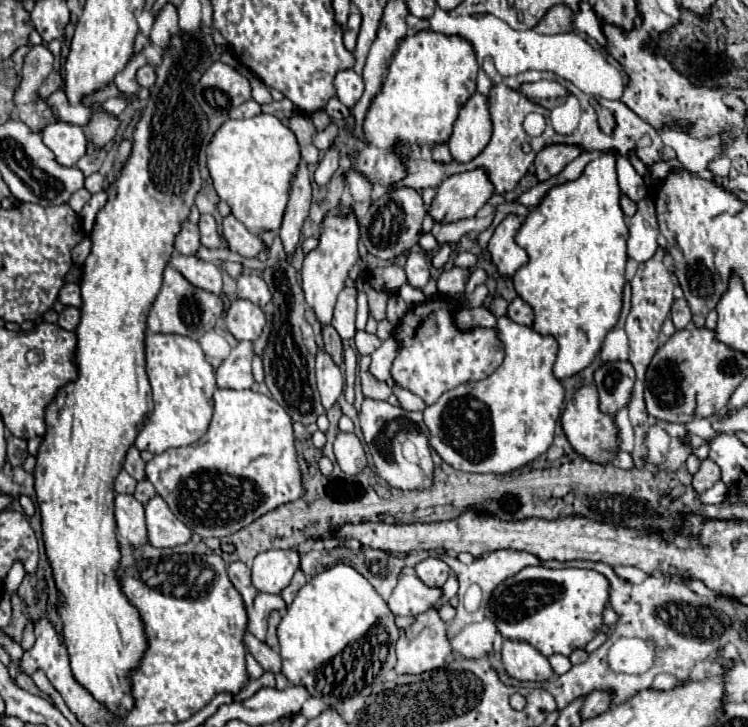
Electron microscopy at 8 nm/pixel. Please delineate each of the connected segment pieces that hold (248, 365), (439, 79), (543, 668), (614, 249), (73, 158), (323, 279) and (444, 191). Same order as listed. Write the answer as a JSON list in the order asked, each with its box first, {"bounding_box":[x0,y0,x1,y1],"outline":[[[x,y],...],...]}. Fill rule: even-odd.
[{"bounding_box":[216,341,252,389],"outline":[[[240,341],[230,355],[222,361],[222,365],[216,369],[216,381],[218,387],[224,389],[252,389],[252,343]]]},{"bounding_box":[354,31,478,185],"outline":[[[420,31],[412,37],[400,41],[398,51],[394,53],[388,71],[384,75],[384,83],[378,95],[372,99],[366,119],[364,119],[364,143],[366,147],[358,151],[354,159],[354,169],[364,175],[372,185],[394,185],[406,177],[404,157],[398,155],[398,147],[412,147],[412,145],[440,145],[450,139],[452,125],[458,117],[458,111],[466,105],[470,95],[476,93],[476,73],[478,63],[474,49],[462,37],[446,37],[434,31]]]},{"bounding_box":[502,641,554,681],"outline":[[[504,641],[502,665],[508,677],[518,681],[546,681],[554,673],[548,659],[524,641]]]},{"bounding_box":[514,151,628,379],"outline":[[[614,151],[590,161],[576,181],[552,187],[544,201],[530,211],[526,223],[516,233],[516,243],[528,253],[530,261],[514,275],[514,289],[518,297],[534,311],[532,329],[540,335],[550,335],[558,341],[558,357],[554,363],[554,377],[568,379],[584,371],[598,355],[604,337],[616,325],[622,309],[624,265],[626,265],[628,227],[620,209],[620,187],[616,181]]]},{"bounding_box":[42,123,88,167],"outline":[[[54,123],[42,131],[42,139],[46,147],[56,155],[58,163],[64,167],[72,167],[88,147],[88,141],[80,127],[74,127],[70,123]]]},{"bounding_box":[302,213,358,327],"outline":[[[334,213],[324,217],[324,231],[320,235],[320,245],[316,251],[304,257],[302,267],[302,289],[306,293],[306,303],[314,311],[318,323],[322,327],[332,323],[332,311],[336,305],[338,293],[344,289],[344,281],[348,277],[348,271],[358,261],[358,223],[356,217],[342,219]]]},{"bounding_box":[428,169,494,225],"outline":[[[484,169],[452,175],[438,187],[434,201],[428,207],[428,215],[444,225],[470,219],[492,197],[492,193],[494,187]]]}]

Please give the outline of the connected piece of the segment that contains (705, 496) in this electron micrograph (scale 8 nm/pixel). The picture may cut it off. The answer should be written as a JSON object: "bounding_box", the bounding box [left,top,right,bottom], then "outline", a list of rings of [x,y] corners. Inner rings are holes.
{"bounding_box":[700,480,728,503],"outline":[[[720,480],[711,489],[704,491],[700,495],[700,499],[702,499],[702,503],[722,503],[728,496],[728,487]]]}

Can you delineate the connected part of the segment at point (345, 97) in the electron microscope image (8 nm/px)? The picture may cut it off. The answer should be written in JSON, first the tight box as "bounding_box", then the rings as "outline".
{"bounding_box":[334,69,364,107],"outline":[[[352,69],[340,71],[334,79],[334,87],[336,87],[336,95],[338,99],[346,105],[346,107],[354,107],[354,103],[362,97],[364,91],[364,81],[360,75],[356,75]]]}

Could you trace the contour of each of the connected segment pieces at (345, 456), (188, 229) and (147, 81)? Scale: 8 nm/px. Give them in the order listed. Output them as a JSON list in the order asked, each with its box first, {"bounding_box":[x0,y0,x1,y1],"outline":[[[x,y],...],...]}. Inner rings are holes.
[{"bounding_box":[334,433,366,475],"outline":[[[338,433],[334,441],[334,455],[340,469],[348,475],[356,475],[366,467],[366,453],[356,433]]]},{"bounding_box":[174,221,200,255],"outline":[[[182,221],[180,233],[176,235],[176,241],[174,241],[174,249],[182,255],[192,255],[200,249],[200,235],[198,235],[198,227],[194,223]]]},{"bounding_box":[136,65,156,87],"outline":[[[144,65],[142,69],[138,69],[136,79],[138,79],[140,87],[152,87],[152,85],[154,85],[154,79],[156,79],[156,67]]]}]

